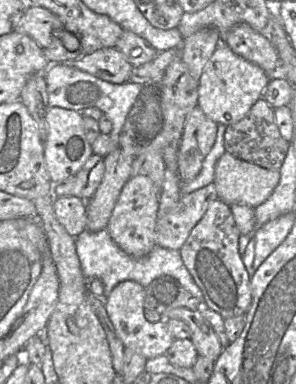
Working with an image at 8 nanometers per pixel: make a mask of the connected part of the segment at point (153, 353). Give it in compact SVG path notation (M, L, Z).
M125 280L118 283L111 291L105 302L105 308L116 334L125 348L132 348L138 351L148 360L165 355L174 338L166 319L155 323L146 320L144 302L145 288L135 281Z

